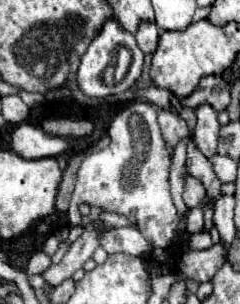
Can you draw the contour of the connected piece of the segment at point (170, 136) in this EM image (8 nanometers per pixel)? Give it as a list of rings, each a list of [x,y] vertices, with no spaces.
[[[161,110],[159,116],[157,116],[157,122],[159,122],[161,134],[165,138],[165,144],[169,148],[175,148],[175,144],[189,134],[185,120],[179,118],[179,116],[175,116],[175,114],[171,114],[169,110]]]

